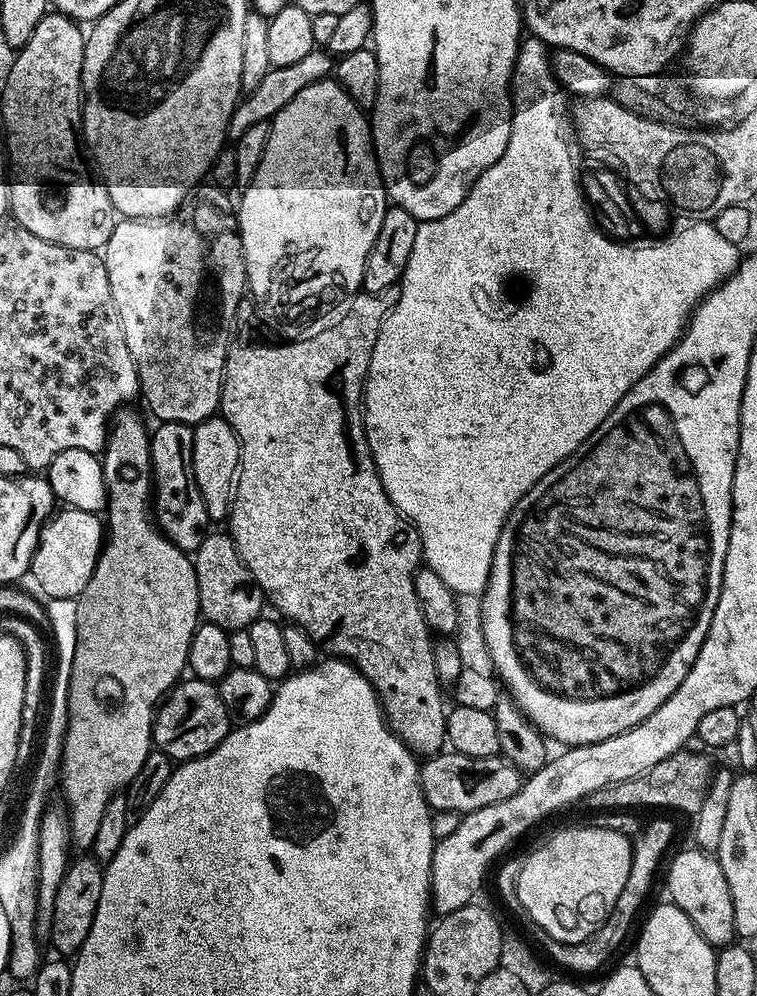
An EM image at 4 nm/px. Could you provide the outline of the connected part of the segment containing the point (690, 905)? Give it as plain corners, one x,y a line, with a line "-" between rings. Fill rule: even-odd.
695,846
684,848
676,857
674,856
666,864
666,872
668,868
667,899
687,914
690,922
694,922
698,934
702,934
702,938
706,938
708,944
725,946
733,943
738,936
734,920
734,900
717,857

